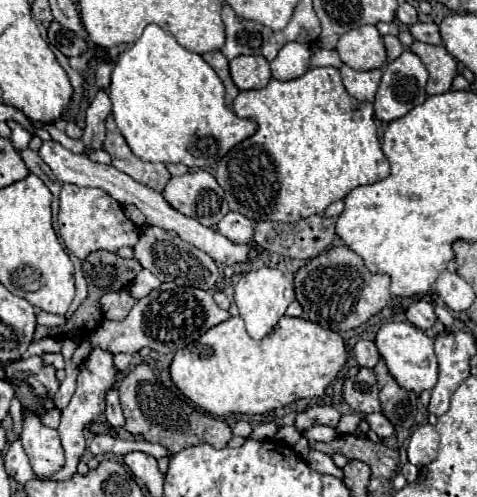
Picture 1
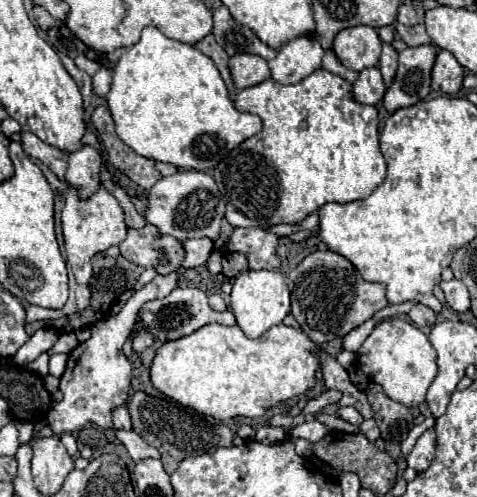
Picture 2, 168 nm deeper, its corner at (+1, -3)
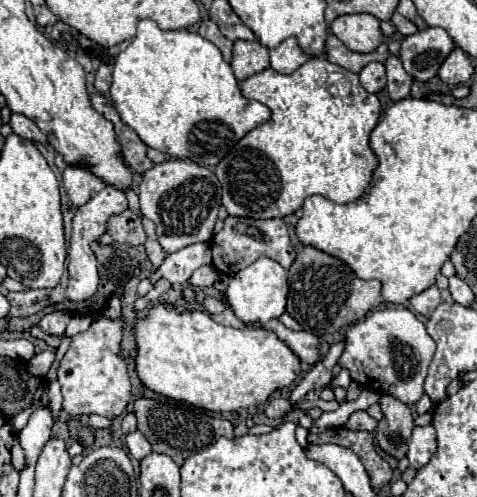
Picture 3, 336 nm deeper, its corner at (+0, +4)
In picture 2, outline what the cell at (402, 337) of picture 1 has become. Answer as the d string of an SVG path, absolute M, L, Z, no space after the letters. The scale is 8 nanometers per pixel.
M387 318L379 322L357 350L357 362L369 380L383 386L391 400L409 408L417 408L425 400L427 388L437 376L437 356L429 338L415 324L401 318Z

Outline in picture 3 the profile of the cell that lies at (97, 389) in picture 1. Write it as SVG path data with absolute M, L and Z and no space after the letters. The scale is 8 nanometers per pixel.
M106 315L94 321L88 331L72 337L72 345L58 367L58 381L64 395L64 411L73 416L96 414L108 419L116 419L126 413L132 393L126 363L118 355L120 339L122 321L110 321Z

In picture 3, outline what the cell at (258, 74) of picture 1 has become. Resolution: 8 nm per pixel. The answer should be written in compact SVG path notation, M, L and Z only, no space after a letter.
M234 41L230 65L232 65L236 79L242 81L242 79L270 67L268 49L264 45L260 45L258 41Z

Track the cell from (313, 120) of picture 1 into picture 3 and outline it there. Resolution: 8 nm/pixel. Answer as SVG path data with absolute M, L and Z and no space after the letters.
M312 57L294 73L282 75L274 69L264 69L240 83L246 99L256 99L272 109L272 117L244 135L230 153L216 165L216 177L222 185L222 205L228 215L272 219L286 217L298 211L308 195L324 195L334 203L352 203L368 187L372 171L378 165L376 155L368 145L368 137L380 117L380 101L368 93L356 73L330 63L326 57Z

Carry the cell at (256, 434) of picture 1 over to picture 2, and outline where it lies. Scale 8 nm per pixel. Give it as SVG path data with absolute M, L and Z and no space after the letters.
M307 420L307 422L299 424L299 426L293 426L289 432L291 432L293 438L305 438L309 442L319 442L319 440L325 438L329 428L325 424L321 424L321 422L317 422L317 420Z

